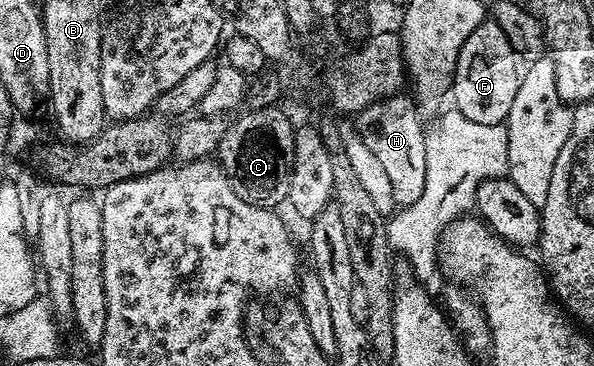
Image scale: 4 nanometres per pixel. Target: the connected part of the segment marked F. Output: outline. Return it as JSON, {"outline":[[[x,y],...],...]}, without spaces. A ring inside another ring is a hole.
{"outline":[[[487,19],[467,35],[467,43],[463,43],[459,51],[457,70],[453,73],[452,104],[467,115],[467,119],[475,119],[475,123],[502,124],[508,118],[511,103],[515,103],[519,91],[522,70],[517,69],[517,64],[519,58],[511,43],[507,43],[507,35],[499,31],[492,19]]]}

